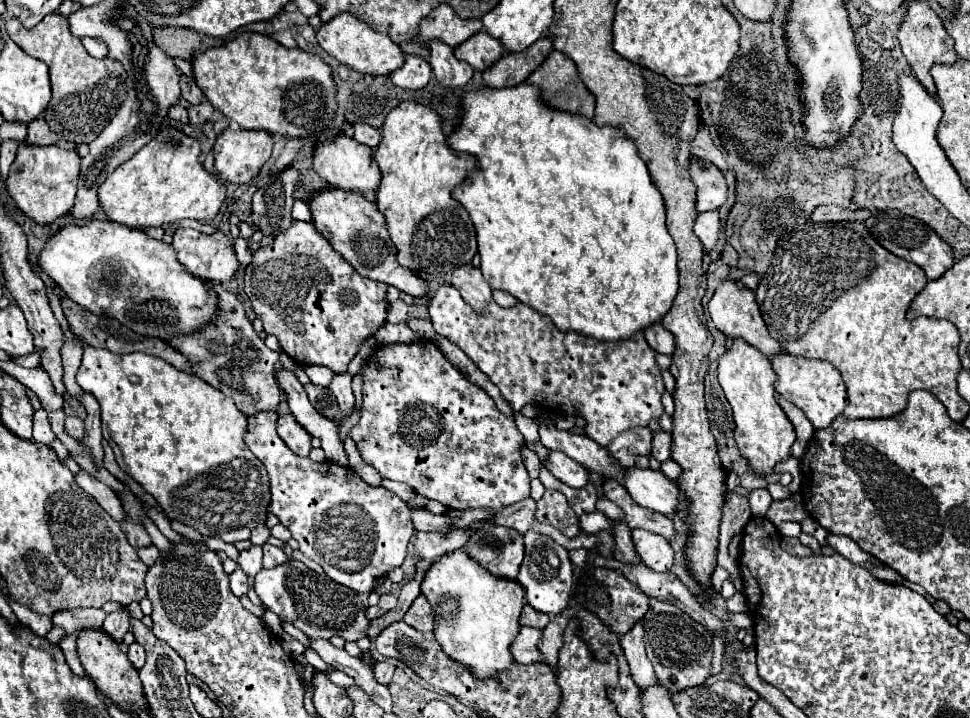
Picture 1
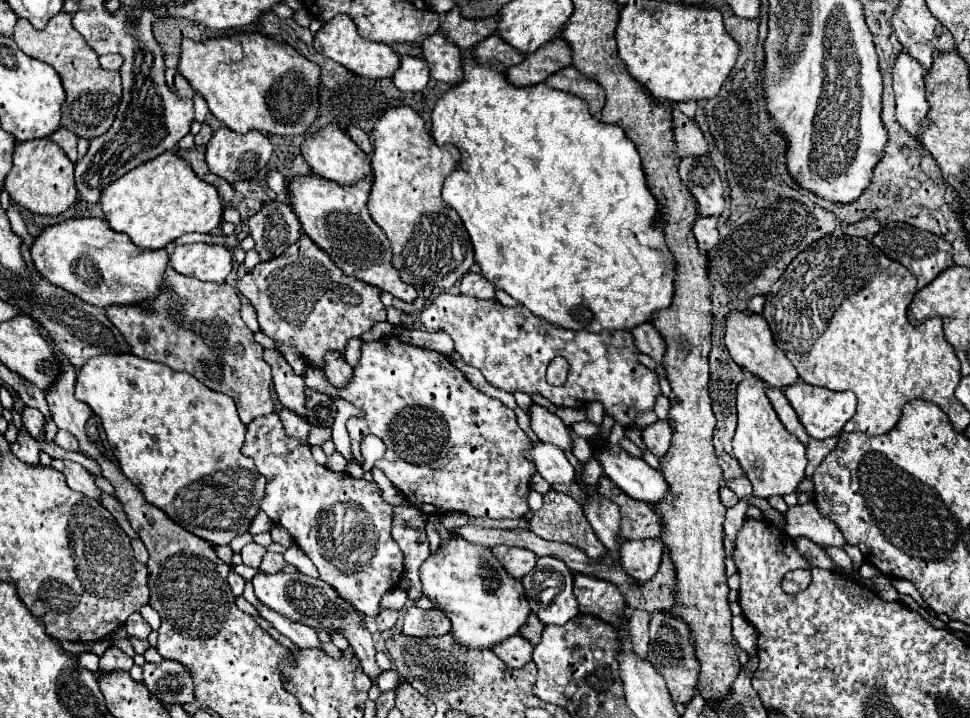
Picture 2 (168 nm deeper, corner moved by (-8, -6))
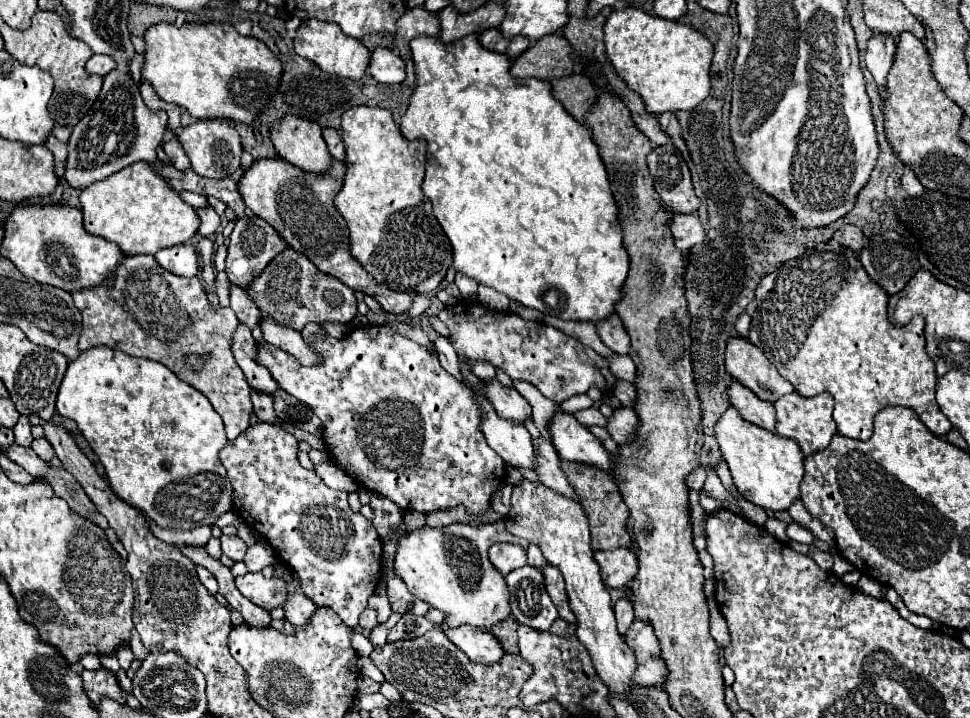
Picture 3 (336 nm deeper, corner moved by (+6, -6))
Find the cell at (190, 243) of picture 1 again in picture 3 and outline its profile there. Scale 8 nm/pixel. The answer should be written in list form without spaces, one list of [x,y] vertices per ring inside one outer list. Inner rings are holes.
[[[177,244],[155,254],[157,262],[177,276],[197,276],[199,252],[191,244]]]

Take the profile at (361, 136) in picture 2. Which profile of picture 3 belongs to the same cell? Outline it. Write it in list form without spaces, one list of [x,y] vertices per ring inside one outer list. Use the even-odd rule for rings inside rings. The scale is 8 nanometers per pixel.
[[[325,128],[323,130],[323,138],[327,142],[327,150],[329,154],[335,158],[335,160],[341,160],[345,158],[345,146],[343,146],[343,140],[341,140],[341,134],[333,128]]]

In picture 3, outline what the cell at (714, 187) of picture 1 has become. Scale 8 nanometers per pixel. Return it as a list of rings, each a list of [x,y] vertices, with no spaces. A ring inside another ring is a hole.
[[[671,142],[653,148],[647,162],[653,176],[653,186],[669,212],[689,214],[699,208],[699,198],[693,192],[689,168]]]

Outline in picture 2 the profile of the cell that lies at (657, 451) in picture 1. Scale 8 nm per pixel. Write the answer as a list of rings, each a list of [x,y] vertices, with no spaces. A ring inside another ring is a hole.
[[[659,420],[659,422],[651,424],[651,426],[647,426],[641,432],[641,438],[647,444],[649,452],[653,452],[657,458],[661,458],[661,454],[667,452],[669,444],[671,444],[671,426],[667,422]]]

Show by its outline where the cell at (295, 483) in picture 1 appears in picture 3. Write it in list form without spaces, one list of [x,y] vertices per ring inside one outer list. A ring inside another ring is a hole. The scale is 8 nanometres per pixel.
[[[267,422],[251,424],[235,440],[221,448],[219,460],[225,466],[233,488],[233,510],[263,540],[267,540],[275,556],[297,574],[305,594],[315,606],[335,610],[349,628],[355,628],[361,612],[367,608],[369,596],[375,592],[381,580],[381,540],[373,524],[365,520],[365,516],[351,512],[347,504],[347,492],[325,486],[325,482],[313,470],[305,470],[299,464],[297,440],[279,426]]]

